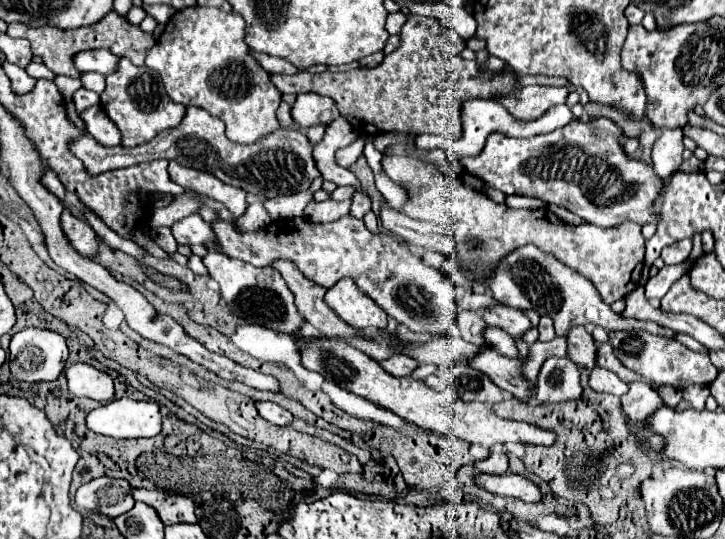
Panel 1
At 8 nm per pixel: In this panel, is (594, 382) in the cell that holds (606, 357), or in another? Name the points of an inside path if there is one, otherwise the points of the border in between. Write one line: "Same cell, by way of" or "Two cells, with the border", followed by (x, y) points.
Two cells, with the border (596, 367), (606, 368), (607, 370), (614, 372), (623, 382), (628, 383)

